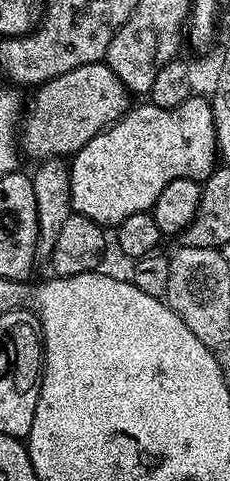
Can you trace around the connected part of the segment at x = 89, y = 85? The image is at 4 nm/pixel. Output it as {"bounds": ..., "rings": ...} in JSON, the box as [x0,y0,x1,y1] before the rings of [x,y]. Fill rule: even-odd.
{"bounds":[21,61,129,160],"rings":[[[106,61],[81,64],[81,68],[73,68],[42,83],[34,94],[35,99],[28,110],[26,107],[21,122],[22,153],[24,150],[34,160],[75,155],[93,136],[119,121],[129,109],[123,81],[108,68]]]}

